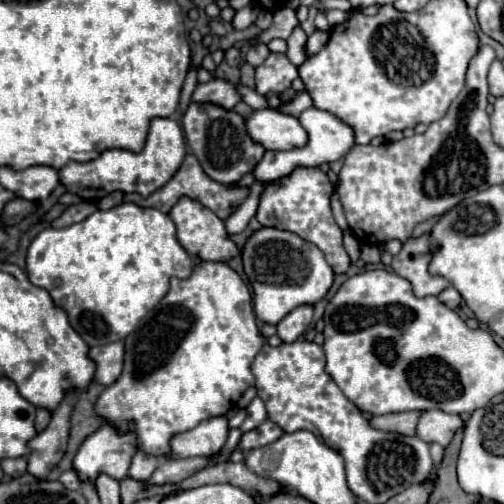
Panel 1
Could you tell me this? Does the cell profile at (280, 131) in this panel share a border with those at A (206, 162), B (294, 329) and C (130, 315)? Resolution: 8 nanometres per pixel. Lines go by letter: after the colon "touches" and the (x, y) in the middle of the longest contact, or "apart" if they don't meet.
A: touches (250, 136)
B: apart
C: apart

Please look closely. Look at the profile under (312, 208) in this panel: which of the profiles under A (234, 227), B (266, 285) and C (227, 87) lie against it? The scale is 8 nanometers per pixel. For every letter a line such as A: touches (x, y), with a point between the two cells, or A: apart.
A: touches (258, 200)
B: touches (305, 241)
C: apart

